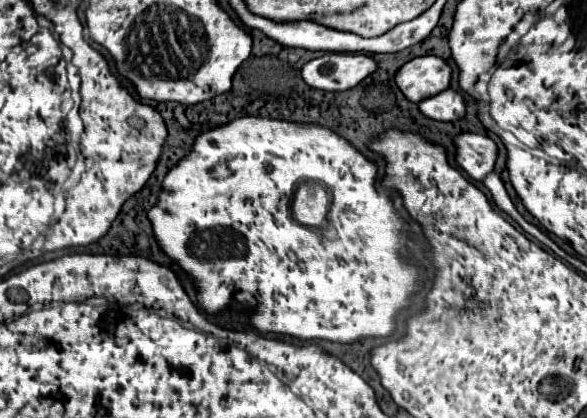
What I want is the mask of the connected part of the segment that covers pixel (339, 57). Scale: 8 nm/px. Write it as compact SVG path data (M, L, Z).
M333 52L321 58L309 60L301 68L303 80L317 90L341 92L357 86L377 68L377 62L365 54Z

